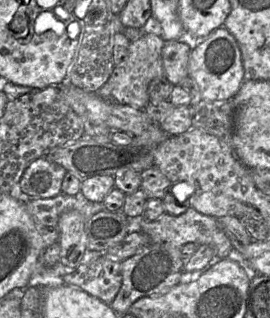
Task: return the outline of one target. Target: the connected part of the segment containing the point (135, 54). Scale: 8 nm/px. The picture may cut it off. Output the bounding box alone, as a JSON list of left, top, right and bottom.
[97,34,165,110]

